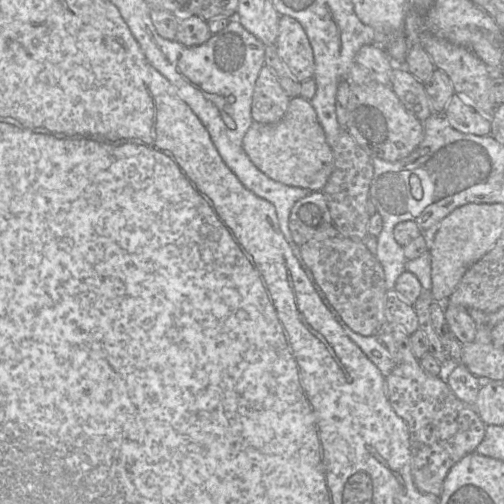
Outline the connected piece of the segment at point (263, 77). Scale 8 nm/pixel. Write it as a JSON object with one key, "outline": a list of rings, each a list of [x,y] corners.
{"outline":[[[263,67],[255,83],[251,116],[253,122],[273,124],[286,114],[290,98],[282,89],[278,78],[268,67]]]}

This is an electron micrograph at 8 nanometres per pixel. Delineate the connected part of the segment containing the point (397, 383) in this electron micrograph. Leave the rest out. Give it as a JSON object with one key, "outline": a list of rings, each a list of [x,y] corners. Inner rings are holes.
{"outline":[[[401,327],[389,328],[399,350],[399,360],[384,379],[386,397],[407,425],[416,488],[439,498],[449,470],[464,456],[475,452],[485,436],[486,425],[475,407],[459,400],[445,380],[422,368],[411,350],[410,336]]]}

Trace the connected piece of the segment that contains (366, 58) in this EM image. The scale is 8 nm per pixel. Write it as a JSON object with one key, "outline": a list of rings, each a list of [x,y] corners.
{"outline":[[[376,44],[362,46],[355,56],[355,62],[369,72],[374,82],[391,86],[391,57],[383,47]]]}

